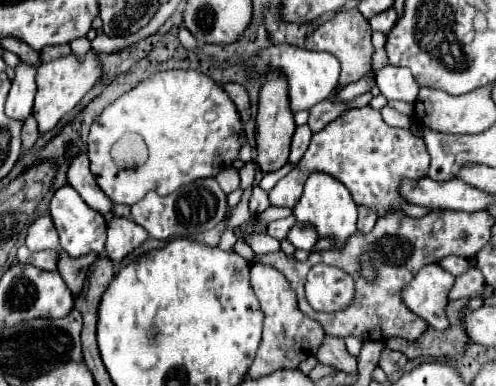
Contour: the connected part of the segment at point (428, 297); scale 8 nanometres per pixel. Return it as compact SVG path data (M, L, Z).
M425 265L413 281L403 289L403 303L423 317L433 329L447 329L447 295L455 285L455 277L439 265Z

